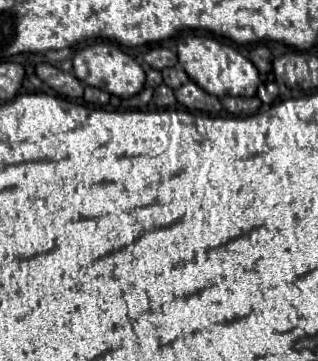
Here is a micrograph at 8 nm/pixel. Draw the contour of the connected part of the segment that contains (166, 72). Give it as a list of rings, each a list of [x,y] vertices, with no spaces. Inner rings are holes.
[[[169,67],[169,69],[163,69],[161,73],[163,73],[163,79],[165,79],[165,85],[171,87],[171,89],[177,89],[177,87],[181,87],[189,81],[181,67]]]

